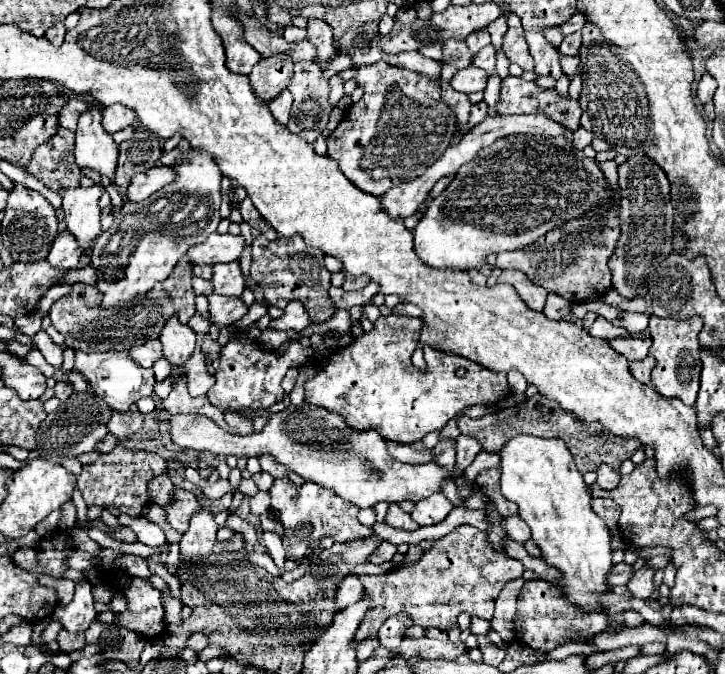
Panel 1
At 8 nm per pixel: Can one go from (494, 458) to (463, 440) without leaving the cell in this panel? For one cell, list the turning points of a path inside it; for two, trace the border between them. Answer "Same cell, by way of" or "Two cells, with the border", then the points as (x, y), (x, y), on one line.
Two cells, with the border (465, 472), (465, 470), (469, 468), (471, 464), (473, 464), (474, 459), (476, 459), (476, 457), (483, 450)

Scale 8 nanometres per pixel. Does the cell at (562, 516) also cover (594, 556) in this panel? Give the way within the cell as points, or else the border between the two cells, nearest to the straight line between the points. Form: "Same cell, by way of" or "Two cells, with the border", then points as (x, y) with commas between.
Same cell, by way of (582, 533)

